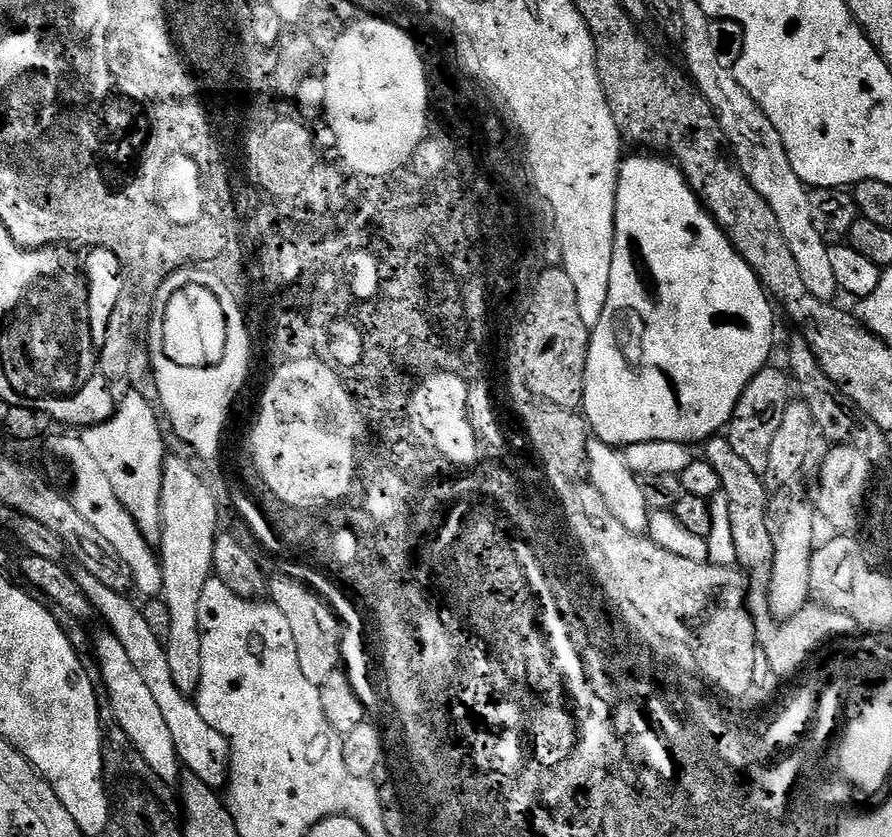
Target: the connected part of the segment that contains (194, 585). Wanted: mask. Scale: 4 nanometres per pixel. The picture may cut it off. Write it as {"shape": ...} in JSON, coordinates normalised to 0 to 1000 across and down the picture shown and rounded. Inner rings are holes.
{"shape":[[[188,545],[180,566],[180,645],[177,665],[182,681],[182,716],[191,728],[191,762],[184,766],[186,791],[191,791],[191,805],[206,832],[219,833],[226,815],[226,762],[222,748],[222,719],[226,719],[226,705],[231,695],[239,692],[240,648],[244,639],[242,625],[247,621],[248,608],[231,579],[214,562],[212,552]]]}

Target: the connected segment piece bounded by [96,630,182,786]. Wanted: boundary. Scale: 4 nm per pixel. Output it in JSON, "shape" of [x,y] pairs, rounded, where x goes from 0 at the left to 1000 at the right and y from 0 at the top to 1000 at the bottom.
{"shape":[[[113,753],[108,760],[108,789],[112,792],[112,812],[111,816],[114,818],[117,816],[117,822],[121,826],[121,841],[126,845],[126,857],[124,859],[133,867],[137,872],[141,872],[141,882],[146,882],[146,886],[150,886],[150,896],[155,896],[155,901],[159,901],[159,906],[164,906],[164,915],[168,915],[168,920],[173,920],[173,925],[177,925],[177,930],[182,930],[182,934],[186,934],[191,939],[201,938],[202,928],[204,926],[204,914],[202,907],[200,906],[200,896],[195,896],[195,881],[191,877],[191,872],[186,869],[186,861],[184,854],[182,853],[180,846],[175,840],[174,834],[172,834],[169,826],[163,818],[161,811],[155,806],[155,800],[146,791],[146,786],[141,781],[141,775],[137,773],[137,767],[132,767],[132,762],[126,755],[120,753]]]}

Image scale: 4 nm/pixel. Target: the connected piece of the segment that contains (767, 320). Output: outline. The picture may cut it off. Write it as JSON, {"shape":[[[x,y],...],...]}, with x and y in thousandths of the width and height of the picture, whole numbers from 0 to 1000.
{"shape":[[[735,184],[713,185],[717,186],[701,185],[695,192],[688,241],[688,308],[684,313],[684,351],[679,351],[679,370],[675,370],[670,389],[661,397],[652,492],[663,520],[680,530],[703,533],[715,528],[760,528],[776,533],[779,526],[790,528],[815,513],[836,461],[845,447],[854,443],[864,431],[861,429],[865,425],[865,395],[870,392],[865,384],[868,363],[843,319],[825,302],[811,272],[776,231],[776,223],[761,201],[752,191]]]}

